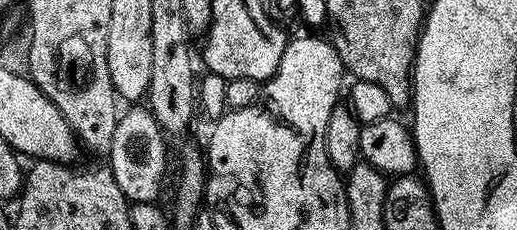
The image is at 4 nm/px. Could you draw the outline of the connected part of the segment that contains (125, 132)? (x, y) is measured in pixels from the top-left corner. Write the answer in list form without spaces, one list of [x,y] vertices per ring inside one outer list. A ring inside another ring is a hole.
[[[132,105],[116,121],[110,154],[112,176],[118,181],[122,193],[132,203],[150,203],[159,200],[160,182],[164,179],[164,142],[166,136],[158,121],[144,105]]]

